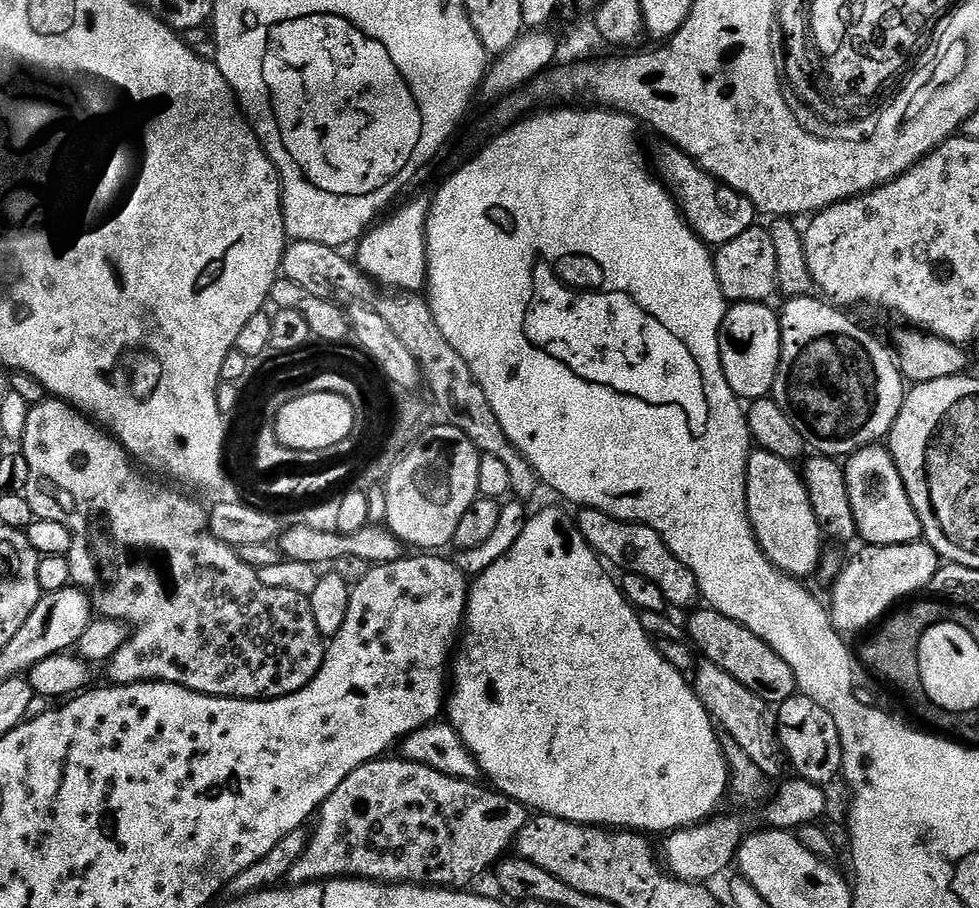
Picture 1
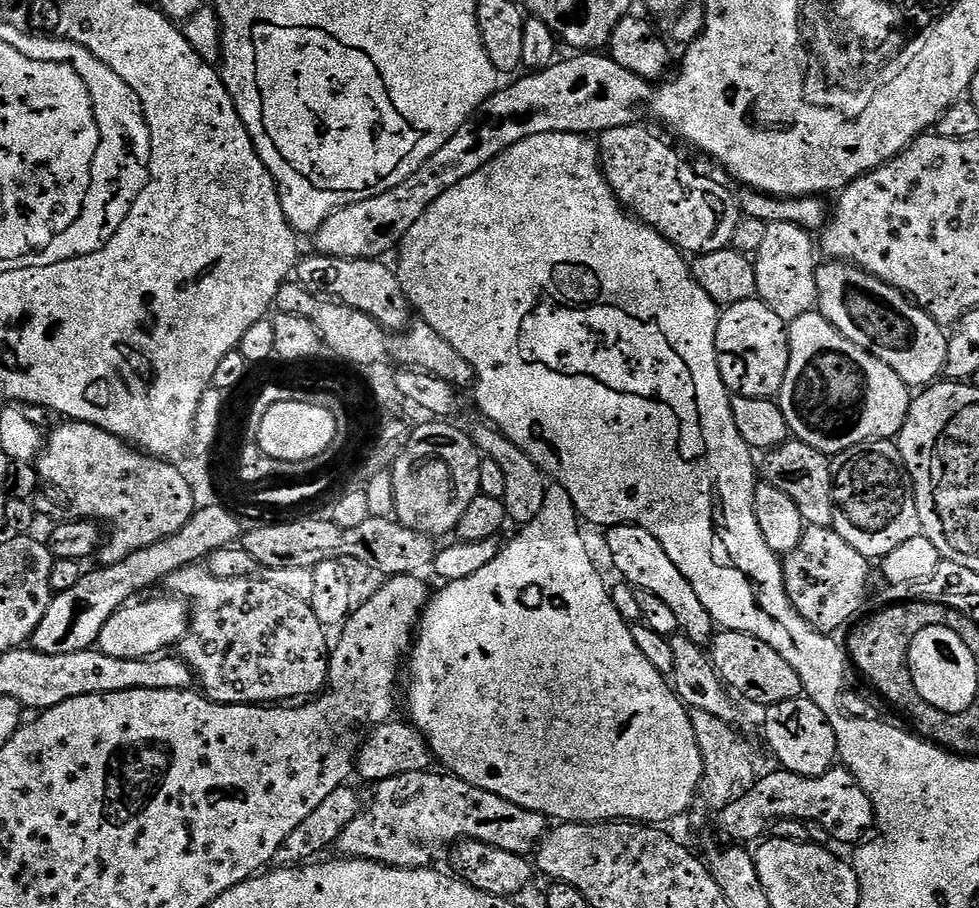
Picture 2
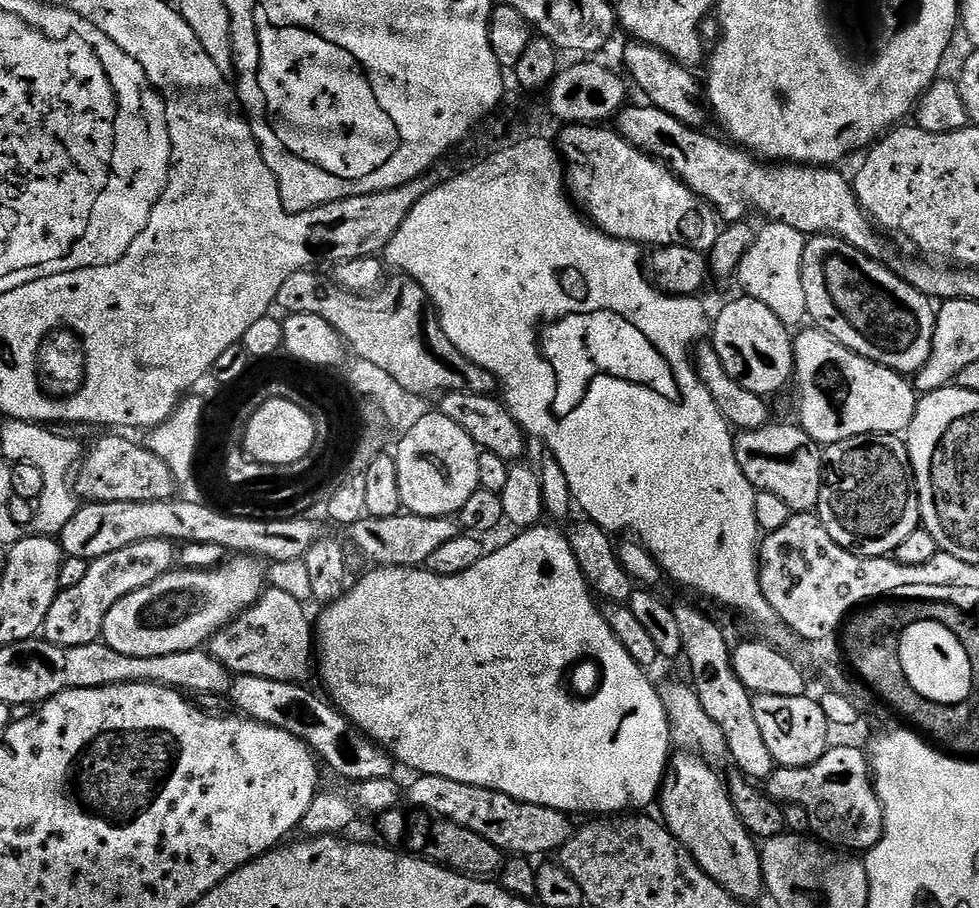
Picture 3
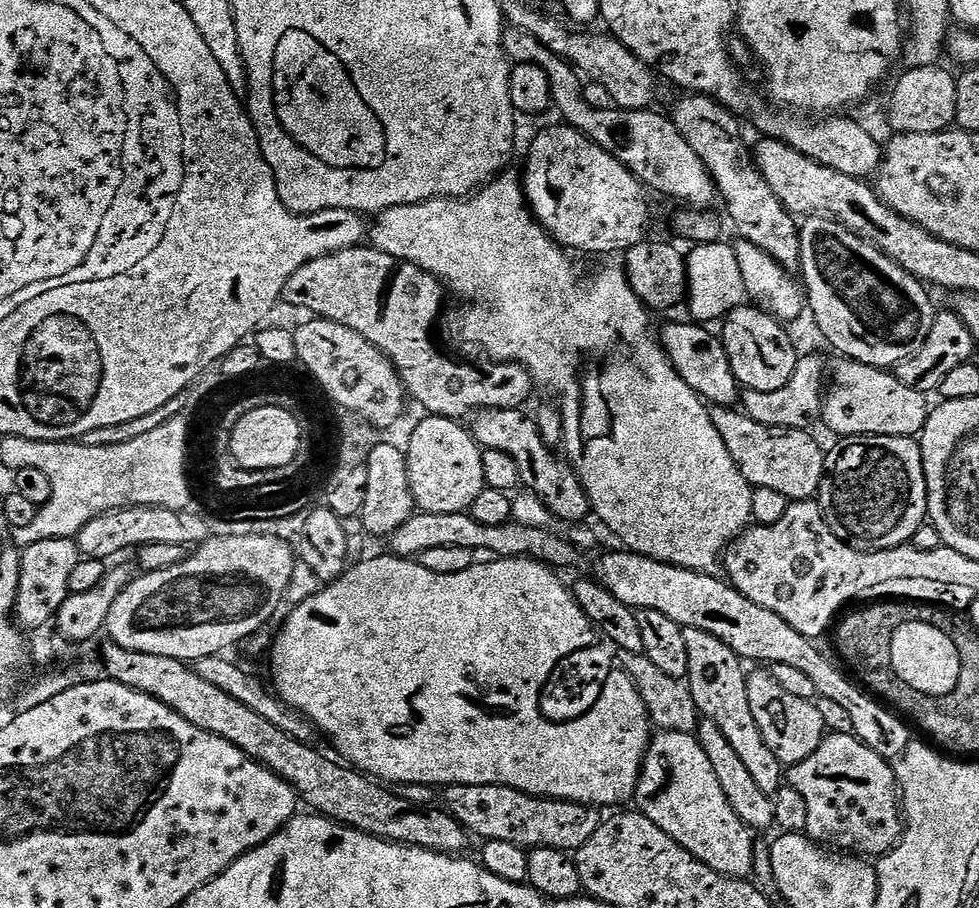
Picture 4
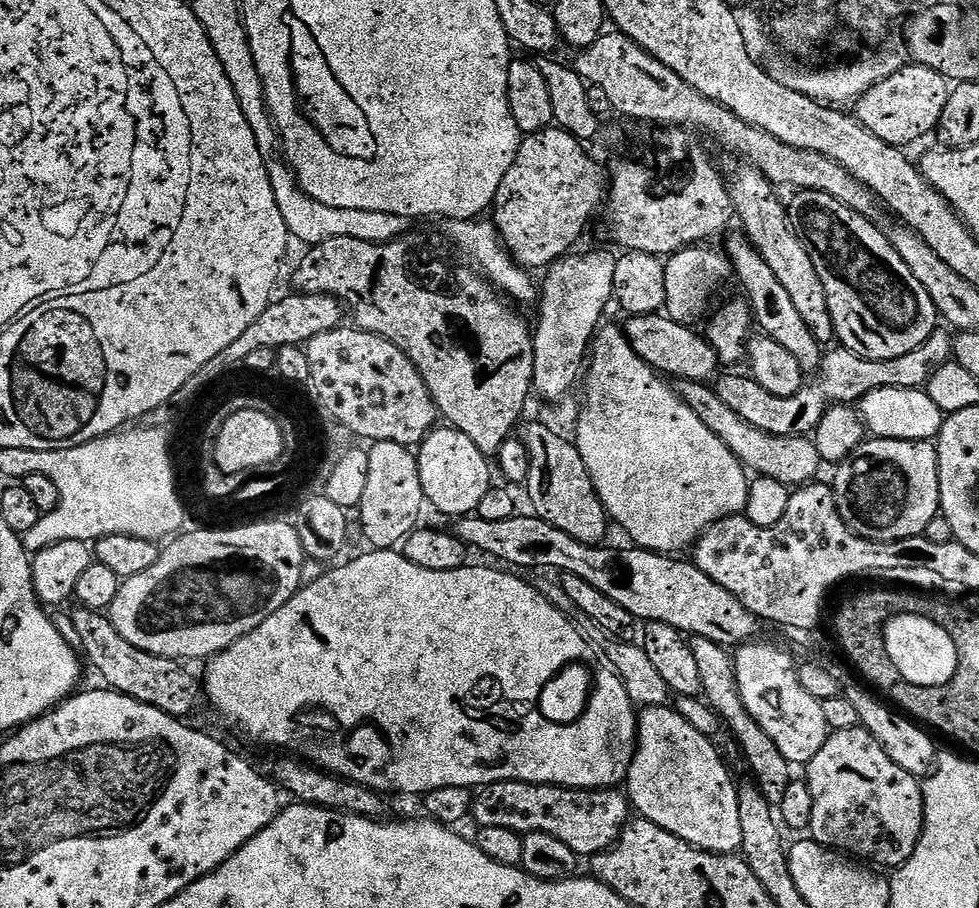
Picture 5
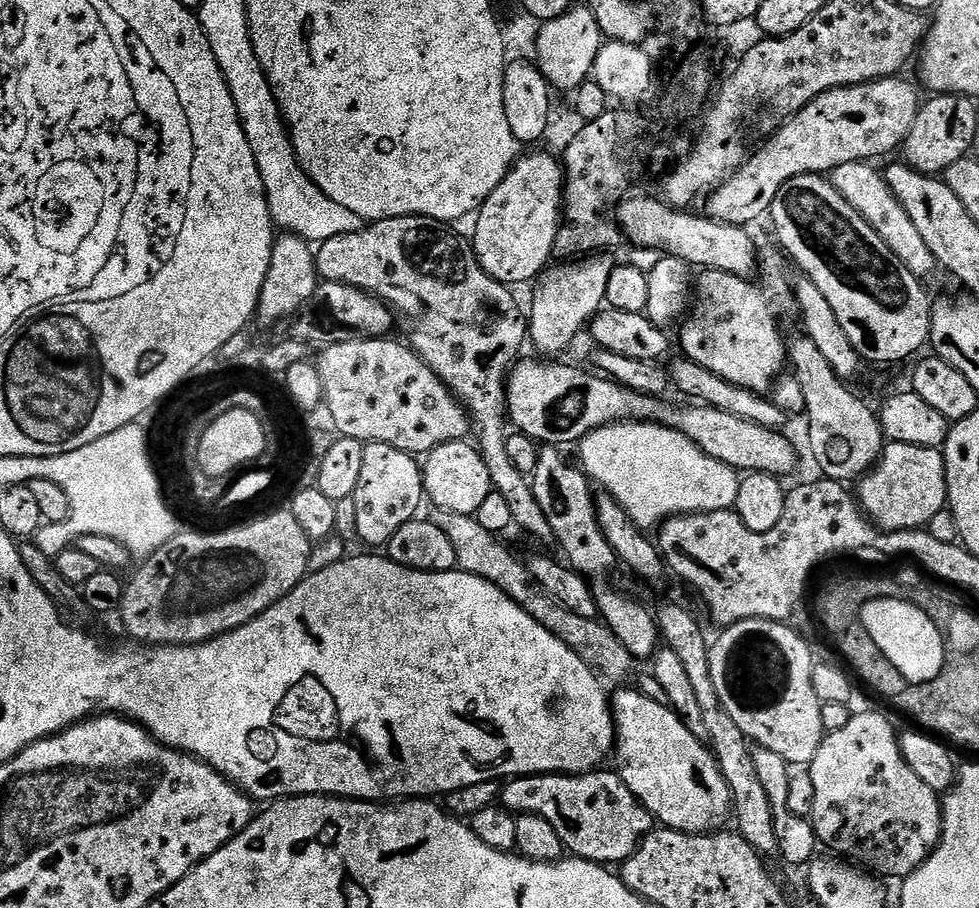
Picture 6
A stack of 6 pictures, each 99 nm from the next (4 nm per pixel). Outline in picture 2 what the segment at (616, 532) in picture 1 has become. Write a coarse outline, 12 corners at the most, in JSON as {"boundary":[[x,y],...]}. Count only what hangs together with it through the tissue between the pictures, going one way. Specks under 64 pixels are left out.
{"boundary":[[637,524],[607,532],[612,564],[676,611],[689,636],[714,623],[662,542]]}

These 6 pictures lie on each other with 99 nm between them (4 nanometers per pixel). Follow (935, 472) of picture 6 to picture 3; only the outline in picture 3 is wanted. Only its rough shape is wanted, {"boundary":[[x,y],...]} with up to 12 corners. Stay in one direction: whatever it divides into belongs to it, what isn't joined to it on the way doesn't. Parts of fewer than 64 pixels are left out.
{"boundary":[[896,434],[827,445],[818,515],[869,558],[920,522]]}

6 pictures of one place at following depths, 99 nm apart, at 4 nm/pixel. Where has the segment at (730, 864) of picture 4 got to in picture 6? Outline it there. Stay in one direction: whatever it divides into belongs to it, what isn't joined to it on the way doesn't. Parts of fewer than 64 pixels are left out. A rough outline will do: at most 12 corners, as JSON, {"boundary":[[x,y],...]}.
{"boundary":[[611,693],[615,771],[665,828],[711,834],[732,795],[667,704]]}

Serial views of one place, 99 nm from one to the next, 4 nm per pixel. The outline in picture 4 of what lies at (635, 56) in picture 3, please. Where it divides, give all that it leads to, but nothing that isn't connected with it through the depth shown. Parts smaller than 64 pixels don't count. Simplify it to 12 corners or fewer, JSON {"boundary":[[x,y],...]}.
{"boundary":[[681,95],[674,126],[737,228],[788,273],[800,224],[715,96]]}

